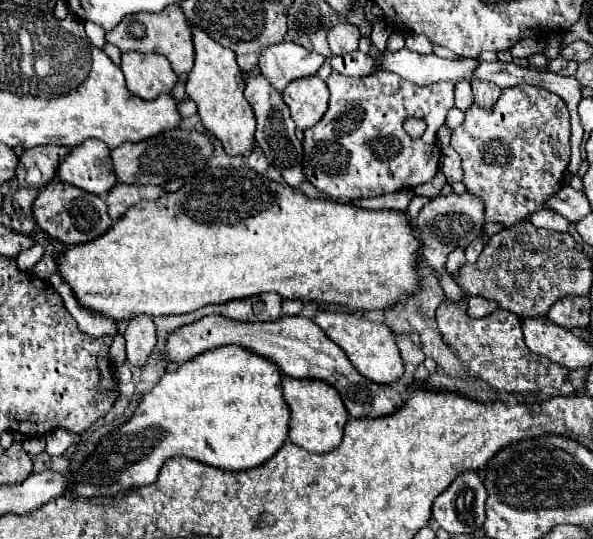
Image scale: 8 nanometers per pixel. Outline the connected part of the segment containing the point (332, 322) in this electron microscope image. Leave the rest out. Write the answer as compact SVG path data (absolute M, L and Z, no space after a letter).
M318 308L314 322L326 332L326 336L334 344L338 344L346 352L352 366L364 378L368 378L376 384L390 384L390 382L396 382L404 374L404 364L402 364L400 352L392 340L392 330L386 324L370 322L366 318L358 318L358 316L346 314L346 312L330 312L324 308Z

